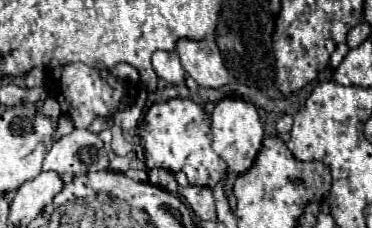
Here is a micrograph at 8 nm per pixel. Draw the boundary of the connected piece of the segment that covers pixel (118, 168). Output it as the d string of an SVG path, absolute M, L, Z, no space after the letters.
M131 152L128 155L122 156L114 156L109 163L109 168L115 172L125 173L129 167L132 159L136 158L136 153Z

